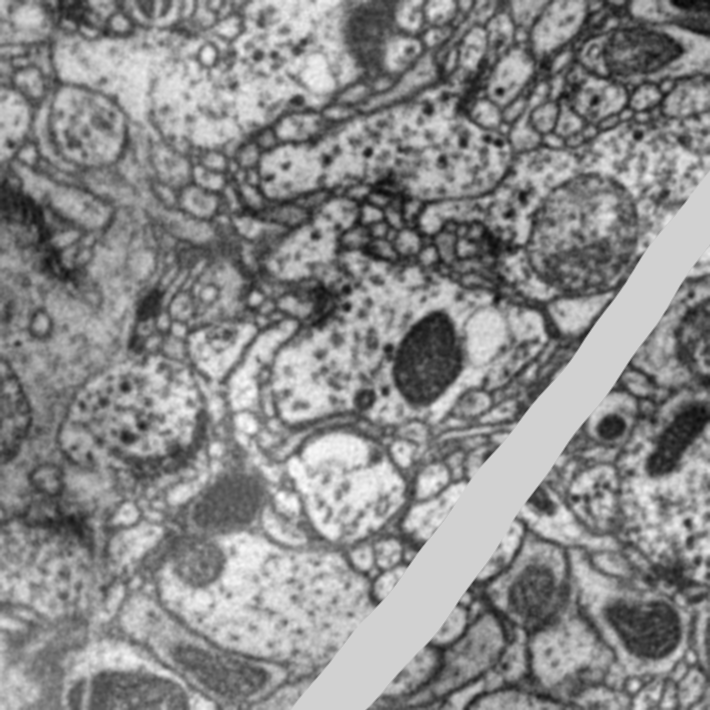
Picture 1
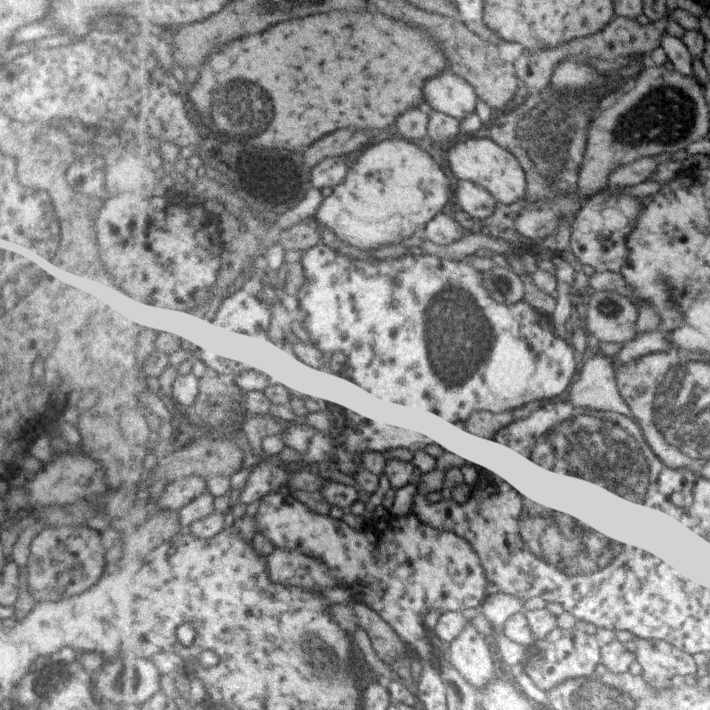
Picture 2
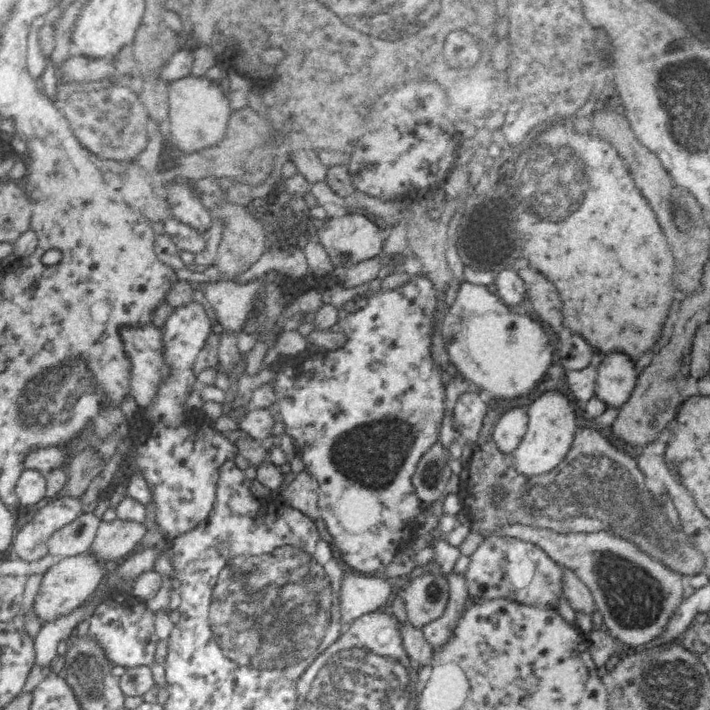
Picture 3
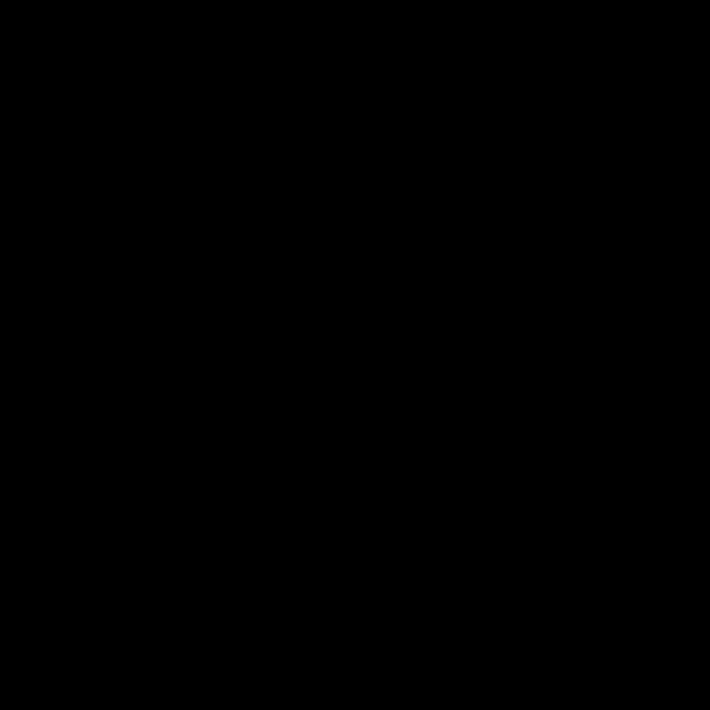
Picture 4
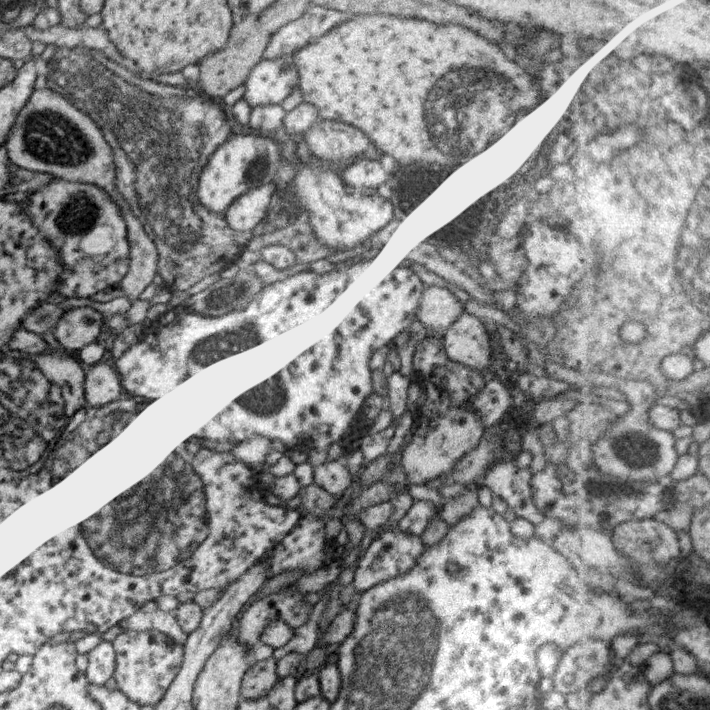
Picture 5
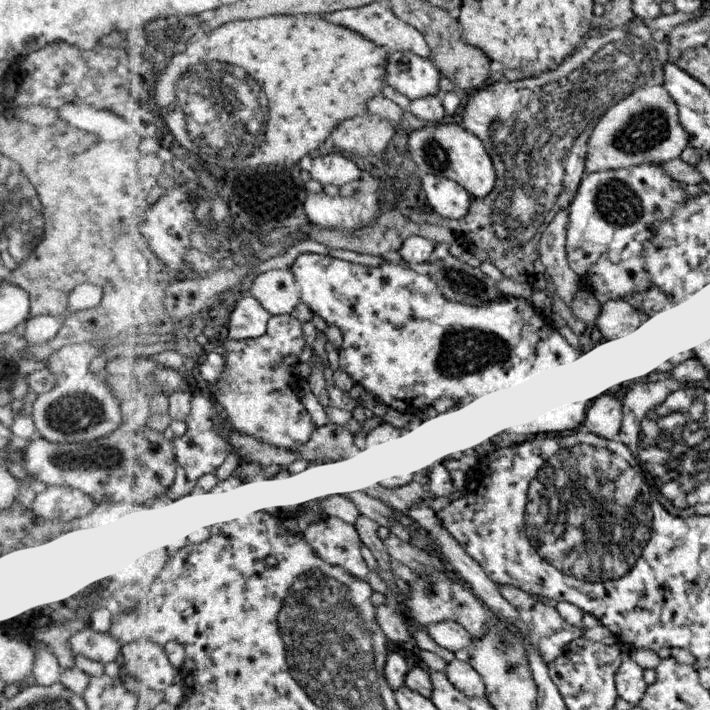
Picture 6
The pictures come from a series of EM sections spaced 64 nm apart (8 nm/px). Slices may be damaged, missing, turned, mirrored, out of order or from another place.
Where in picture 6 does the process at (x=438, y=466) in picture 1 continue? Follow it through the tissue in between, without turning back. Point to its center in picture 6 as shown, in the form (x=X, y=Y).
(x=448, y=200)

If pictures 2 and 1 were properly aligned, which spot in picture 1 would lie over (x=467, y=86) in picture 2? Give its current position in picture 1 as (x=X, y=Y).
(x=454, y=638)

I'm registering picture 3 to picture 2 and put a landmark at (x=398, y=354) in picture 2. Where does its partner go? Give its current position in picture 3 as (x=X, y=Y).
(x=349, y=394)

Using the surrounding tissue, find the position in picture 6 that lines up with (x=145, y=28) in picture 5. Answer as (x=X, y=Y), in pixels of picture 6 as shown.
(x=549, y=21)

